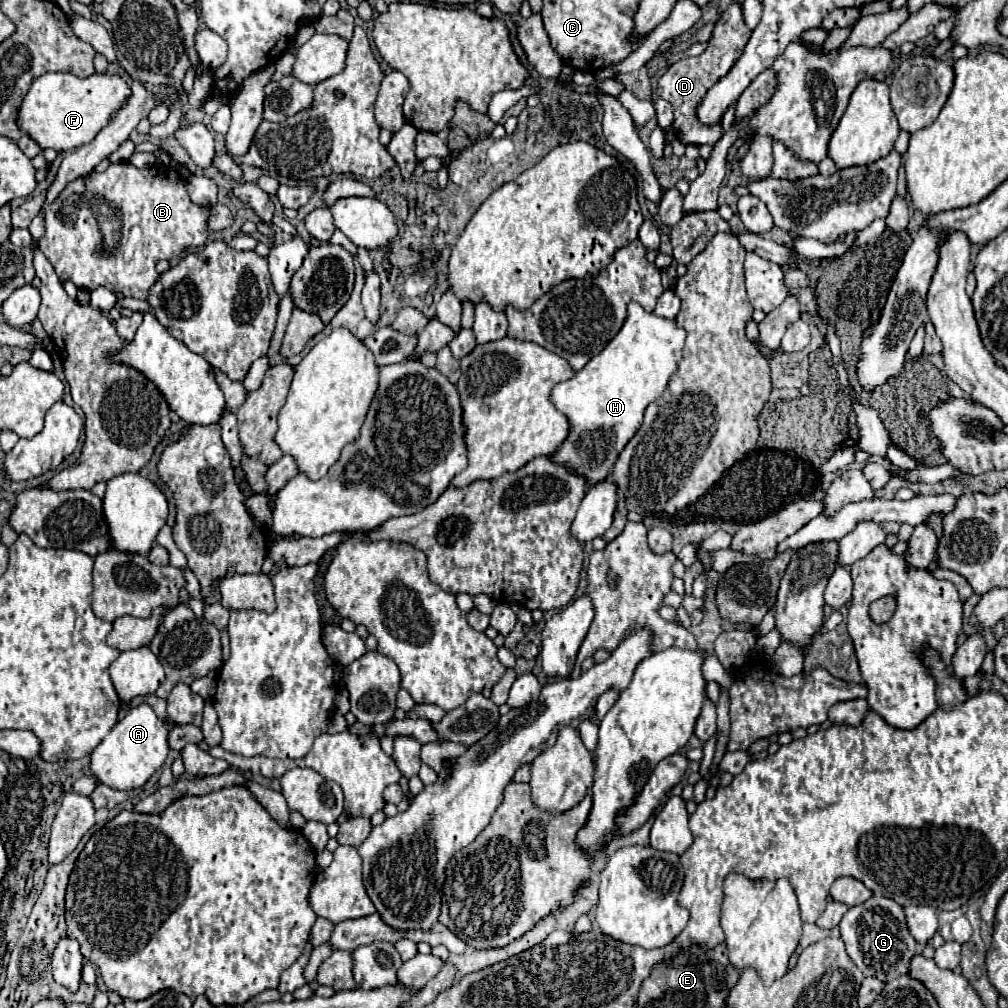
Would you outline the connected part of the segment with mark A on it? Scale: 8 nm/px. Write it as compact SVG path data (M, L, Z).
M149 704L131 708L125 718L121 718L103 738L103 742L91 752L91 774L99 782L117 790L141 788L163 766L169 754L167 734L169 730L165 722L157 718L155 710Z

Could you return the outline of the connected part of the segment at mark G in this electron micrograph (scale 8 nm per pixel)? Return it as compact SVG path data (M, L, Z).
M873 896L867 902L849 908L839 922L839 932L851 960L863 970L863 974L875 976L883 982L895 980L897 976L909 972L911 958L917 954L917 942L905 924L903 908L885 896Z

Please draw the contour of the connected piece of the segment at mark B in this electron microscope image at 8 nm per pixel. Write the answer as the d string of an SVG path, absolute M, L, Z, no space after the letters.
M119 162L99 174L81 176L67 184L45 212L45 236L39 242L39 250L55 268L57 276L75 282L77 288L95 290L97 286L105 286L111 292L145 300L153 280L159 276L155 270L157 260L171 260L183 250L205 244L209 238L209 214L209 206L199 206L189 198L185 180L179 178L177 170L163 164L139 170L131 162Z

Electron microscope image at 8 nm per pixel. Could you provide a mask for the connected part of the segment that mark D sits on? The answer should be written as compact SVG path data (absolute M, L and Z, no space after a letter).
M731 4L719 18L713 30L713 38L709 40L709 48L699 56L683 58L667 68L667 72L659 78L659 96L667 100L675 110L673 130L683 144L715 144L721 138L721 122L703 124L697 118L697 106L703 102L707 90L717 84L741 58L745 44L749 42L751 30L745 26L745 18L739 4Z

